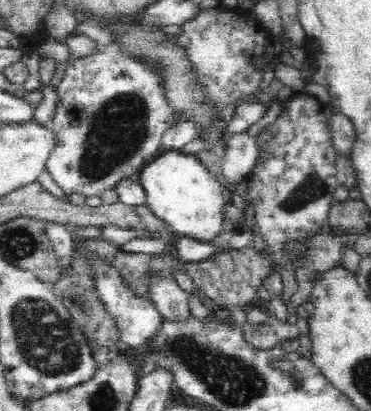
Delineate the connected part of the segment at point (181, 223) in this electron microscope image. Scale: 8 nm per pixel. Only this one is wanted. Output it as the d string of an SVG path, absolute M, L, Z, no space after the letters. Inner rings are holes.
M168 150L151 165L141 169L136 178L142 182L146 204L153 215L164 221L171 231L195 241L215 241L222 234L226 201L221 184L193 154Z

